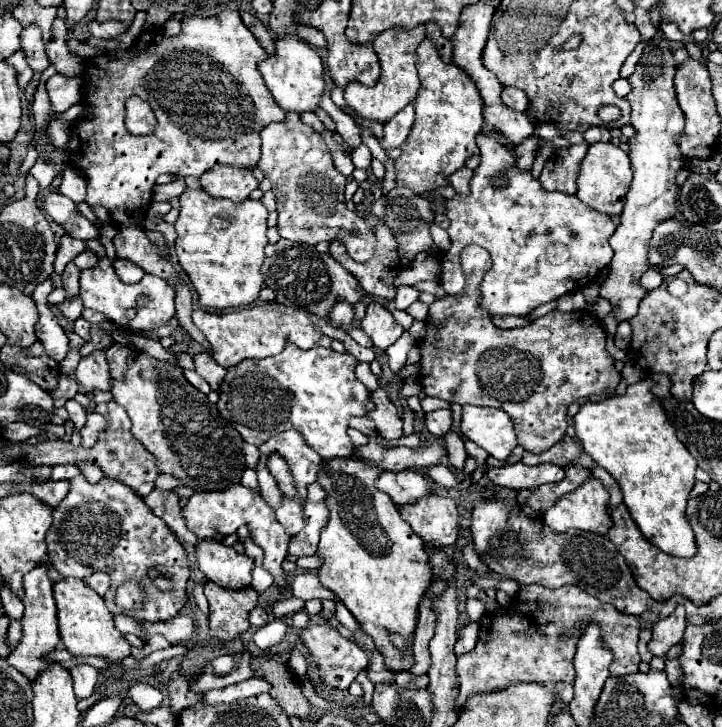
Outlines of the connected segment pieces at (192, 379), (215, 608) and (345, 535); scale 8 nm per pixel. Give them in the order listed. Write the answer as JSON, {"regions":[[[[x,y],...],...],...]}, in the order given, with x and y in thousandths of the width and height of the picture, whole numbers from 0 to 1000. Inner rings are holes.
{"regions":[[[[255,508],[255,519],[260,521],[260,527],[263,530],[269,530],[277,541],[283,541],[283,543],[288,543],[291,541],[291,530],[271,513],[271,510],[263,510],[263,508]]],[[[288,799],[283,818],[291,829],[291,873],[321,882],[346,865],[343,843],[355,835],[357,816],[352,810],[319,813]]],[[[490,629],[460,631],[449,637],[446,645],[440,648],[440,662],[454,678],[454,700],[457,700],[454,725],[446,730],[440,750],[440,763],[449,769],[449,777],[440,785],[440,791],[443,802],[452,810],[463,813],[479,832],[479,838],[490,846],[499,865],[518,879],[518,887],[532,901],[532,917],[540,926],[554,926],[571,920],[571,879],[576,868],[579,832],[598,802],[598,783],[593,763],[587,758],[587,744],[554,711],[551,697],[543,692],[543,686],[537,686],[537,681],[532,681],[518,670],[518,662],[526,651],[529,645],[501,637],[501,631]],[[540,871],[551,871],[562,879],[560,895],[543,887]]]]}

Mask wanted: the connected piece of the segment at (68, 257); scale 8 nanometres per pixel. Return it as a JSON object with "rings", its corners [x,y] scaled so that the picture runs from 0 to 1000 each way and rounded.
{"rings":[[[86,323],[83,337],[80,337],[80,348],[78,348],[78,359],[75,359],[78,376],[86,376],[89,367],[91,367],[91,362],[97,362],[116,343],[119,343],[116,331],[108,331],[108,329],[97,326],[97,323]]]}

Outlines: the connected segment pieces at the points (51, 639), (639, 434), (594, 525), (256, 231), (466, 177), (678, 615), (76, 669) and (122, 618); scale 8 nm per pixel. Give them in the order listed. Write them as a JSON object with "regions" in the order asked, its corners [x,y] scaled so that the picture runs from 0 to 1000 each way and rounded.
{"regions":[[[[50,780],[33,794],[33,807],[36,807],[36,821],[33,821],[33,851],[30,851],[30,882],[28,887],[14,898],[11,912],[25,920],[33,931],[39,931],[42,939],[53,934],[58,923],[64,923],[66,912],[61,904],[72,898],[83,887],[83,873],[80,873],[80,849],[78,849],[78,829],[72,821],[72,802],[66,796],[66,783],[64,780]]],[[[892,521],[878,530],[870,530],[867,541],[859,546],[845,546],[834,554],[812,552],[795,574],[798,601],[809,609],[809,620],[856,662],[861,681],[864,681],[864,692],[875,714],[886,725],[889,736],[920,761],[931,766],[956,769],[964,763],[967,755],[964,755],[961,730],[956,719],[950,717],[950,692],[964,664],[961,651],[964,651],[967,637],[956,626],[956,620],[939,607],[936,593],[925,582],[914,552],[903,543],[903,532],[906,532],[906,524]]],[[[817,656],[803,675],[792,675],[781,681],[767,697],[753,706],[753,719],[767,730],[806,728],[817,733],[839,736],[848,725],[845,703],[842,703],[842,675],[837,675],[834,664]]],[[[258,260],[249,268],[249,298],[241,307],[244,312],[244,354],[249,367],[260,376],[280,422],[291,425],[316,425],[316,422],[338,422],[352,417],[360,406],[366,381],[360,378],[360,367],[366,359],[366,340],[371,337],[368,326],[368,301],[371,290],[363,276],[341,274],[335,279],[321,279],[316,274],[296,274],[285,268],[285,263]]],[[[640,230],[640,232],[634,232],[632,238],[626,238],[626,243],[623,243],[623,254],[632,260],[632,265],[637,265],[637,268],[648,268],[648,263],[651,263],[651,260],[648,260],[648,252],[651,252],[654,241],[657,241],[654,232]]],[[[939,832],[931,846],[925,846],[922,851],[914,851],[903,862],[903,879],[898,884],[900,898],[922,906],[925,893],[931,887],[936,887],[936,884],[945,882],[945,873],[947,873],[947,862],[950,860],[953,857],[950,857],[950,849],[947,849],[947,835]]],[[[100,915],[97,920],[100,937],[102,937],[102,950],[105,950],[105,961],[119,961],[130,953],[130,937],[136,937],[136,920],[125,917],[125,915]]],[[[176,846],[158,847],[159,862],[170,872],[186,872],[194,879],[201,879],[199,867],[194,862],[191,854]]]]}

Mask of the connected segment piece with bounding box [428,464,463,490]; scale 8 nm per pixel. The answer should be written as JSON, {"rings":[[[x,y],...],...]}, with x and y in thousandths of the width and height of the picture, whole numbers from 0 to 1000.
{"rings":[[[612,638],[596,642],[593,653],[601,664],[608,666],[609,669],[616,671],[632,671],[634,674],[641,673],[640,664],[632,660],[632,656],[623,644]]]}

